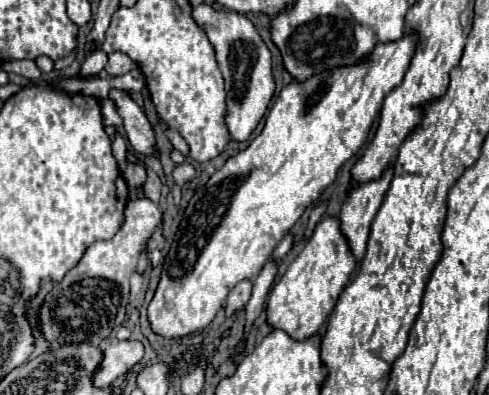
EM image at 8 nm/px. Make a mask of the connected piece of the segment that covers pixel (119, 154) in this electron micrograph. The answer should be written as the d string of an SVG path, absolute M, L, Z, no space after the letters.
M115 132L115 140L113 140L113 154L115 154L117 162L119 162L119 168L121 168L121 170L125 170L125 166L127 166L127 158L125 158L125 154L127 154L127 144L125 144L125 138L123 138L119 132Z

